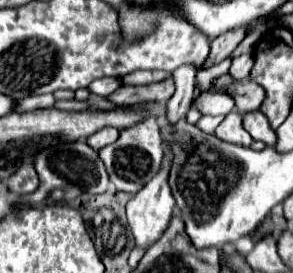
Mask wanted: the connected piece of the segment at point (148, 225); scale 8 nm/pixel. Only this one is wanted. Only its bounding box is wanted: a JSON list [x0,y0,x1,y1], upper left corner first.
[128,151,174,249]

